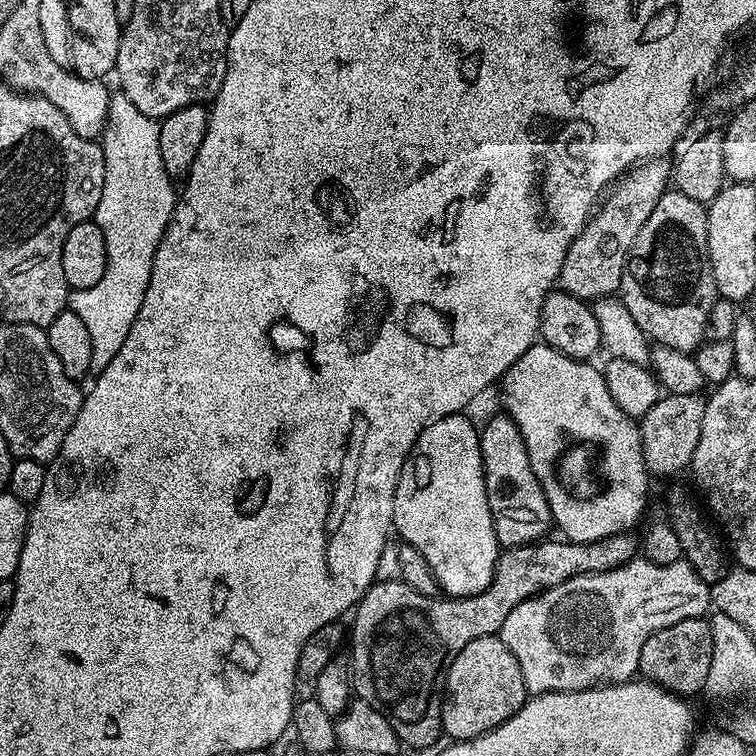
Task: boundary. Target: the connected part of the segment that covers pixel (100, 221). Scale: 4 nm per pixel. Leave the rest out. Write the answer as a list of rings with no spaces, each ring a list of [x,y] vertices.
[[[116,90],[109,95],[108,120],[104,124],[102,137],[106,178],[102,182],[102,198],[98,198],[94,217],[94,223],[102,230],[106,246],[106,270],[98,286],[78,288],[68,293],[68,308],[78,314],[78,318],[82,318],[86,331],[90,333],[90,366],[96,374],[110,366],[114,354],[122,350],[122,342],[126,342],[126,334],[130,334],[130,326],[134,326],[134,318],[138,318],[138,310],[150,282],[154,254],[176,209],[178,188],[172,185],[175,183],[173,177],[166,174],[166,166],[162,166],[162,150],[158,150],[159,133],[159,123],[142,114],[142,110],[138,110],[138,106],[134,106],[134,102],[130,102],[124,92]]]

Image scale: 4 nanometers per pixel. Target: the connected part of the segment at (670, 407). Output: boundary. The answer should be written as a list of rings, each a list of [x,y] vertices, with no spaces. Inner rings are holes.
[[[664,394],[657,404],[646,410],[644,416],[639,417],[644,464],[653,477],[672,476],[683,468],[685,471],[691,465],[698,438],[702,438],[704,402],[705,397],[700,394]]]

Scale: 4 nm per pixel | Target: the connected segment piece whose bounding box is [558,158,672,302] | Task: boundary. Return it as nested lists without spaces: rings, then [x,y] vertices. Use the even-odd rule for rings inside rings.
[[[657,158],[628,169],[611,185],[588,224],[572,239],[558,281],[563,291],[585,302],[595,302],[619,293],[620,279],[634,238],[638,238],[638,230],[646,226],[646,218],[650,218],[650,210],[658,206],[658,198],[669,191],[671,175],[672,164],[667,159]]]

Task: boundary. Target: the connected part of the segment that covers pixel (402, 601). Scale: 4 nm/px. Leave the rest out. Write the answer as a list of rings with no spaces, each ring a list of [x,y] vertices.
[[[632,534],[611,536],[589,544],[574,544],[564,538],[552,539],[545,538],[537,540],[534,544],[523,544],[517,548],[501,551],[490,586],[473,596],[445,598],[440,594],[434,596],[418,594],[418,590],[410,590],[410,586],[406,586],[401,579],[376,580],[368,587],[351,617],[353,618],[352,632],[350,628],[352,687],[359,699],[374,706],[374,710],[378,710],[387,718],[401,745],[412,750],[430,747],[442,735],[440,710],[446,703],[448,671],[454,658],[458,658],[460,651],[469,642],[474,642],[474,638],[497,635],[502,622],[506,622],[507,616],[510,615],[510,610],[514,610],[514,606],[522,606],[522,602],[526,602],[532,596],[538,596],[541,592],[566,582],[571,576],[614,570],[618,566],[627,564],[638,552],[638,540],[637,537],[635,540]]]

